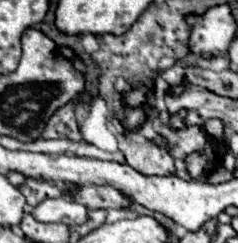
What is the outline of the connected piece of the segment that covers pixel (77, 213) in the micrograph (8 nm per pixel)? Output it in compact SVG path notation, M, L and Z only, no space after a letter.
M68 196L44 200L36 208L32 208L32 214L40 222L64 222L68 226L80 226L88 220L88 208Z

